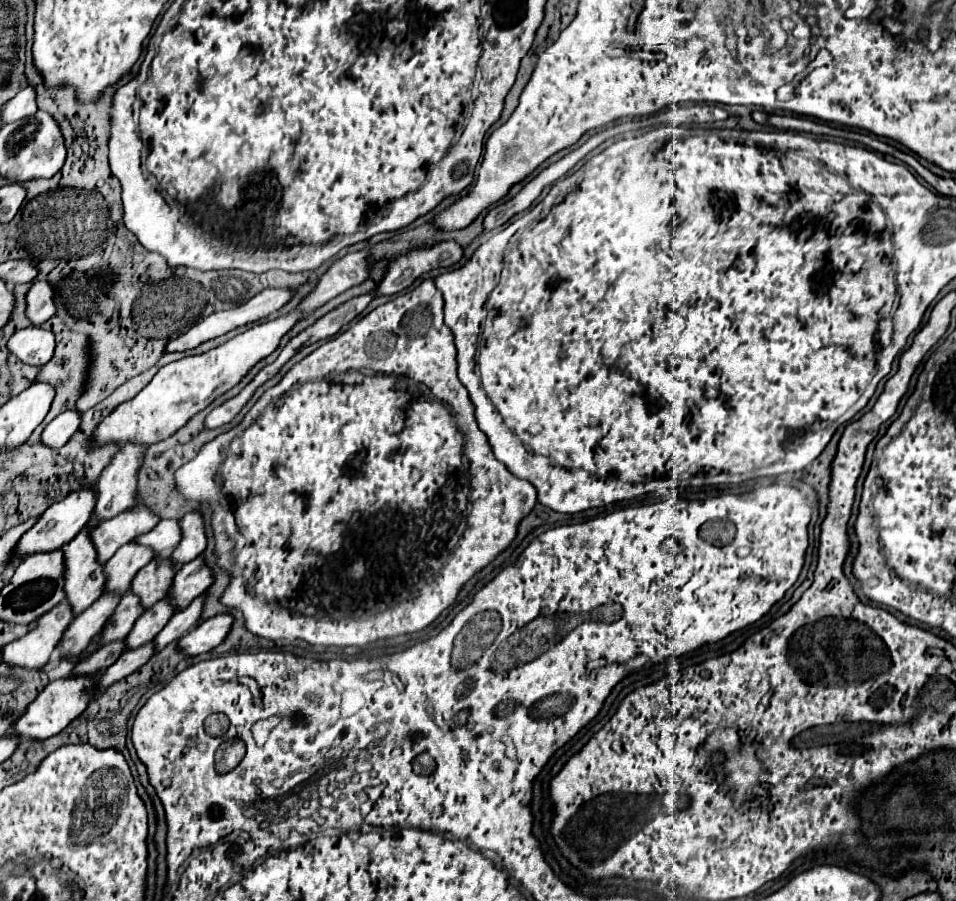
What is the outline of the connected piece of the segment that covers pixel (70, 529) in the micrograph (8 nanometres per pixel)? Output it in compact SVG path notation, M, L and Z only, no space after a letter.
M83 489L83 491L75 491L71 495L67 495L67 499L59 501L59 503L53 503L39 519L37 523L23 533L23 537L19 539L19 543L15 545L15 551L11 553L11 559L9 563L11 565L17 565L19 561L23 561L25 557L29 555L35 555L35 553L47 553L47 551L57 551L61 549L65 543L69 543L91 519L91 507L95 507L95 491L91 489Z

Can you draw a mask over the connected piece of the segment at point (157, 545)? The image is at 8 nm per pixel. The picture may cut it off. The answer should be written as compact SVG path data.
M163 519L149 533L139 535L133 543L151 547L155 551L155 557L159 557L163 549L169 549L171 553L173 547L179 543L179 523L175 519Z

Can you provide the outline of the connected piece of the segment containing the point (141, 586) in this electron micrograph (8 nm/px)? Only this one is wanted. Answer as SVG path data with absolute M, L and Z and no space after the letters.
M161 555L159 559L153 559L149 565L145 565L133 577L131 591L139 597L141 607L149 609L167 595L173 577L175 577L175 567L171 559Z

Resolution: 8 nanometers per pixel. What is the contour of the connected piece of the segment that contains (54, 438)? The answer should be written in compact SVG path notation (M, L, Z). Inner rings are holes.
M73 409L73 411L65 411L61 415L57 415L41 433L41 445L43 447L53 447L53 449L59 449L63 447L69 437L77 431L79 427L79 413Z

